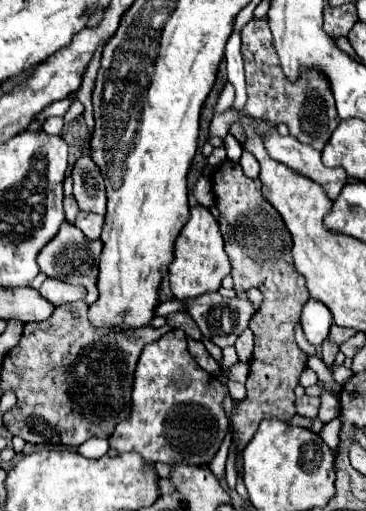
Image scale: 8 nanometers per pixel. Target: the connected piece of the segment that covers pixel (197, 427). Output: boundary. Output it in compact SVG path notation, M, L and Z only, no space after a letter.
M170 330L142 350L134 372L130 420L118 424L108 444L118 454L136 452L150 464L210 464L228 430L222 408L226 394L228 388L216 376L202 370L188 354L186 334L182 330Z

